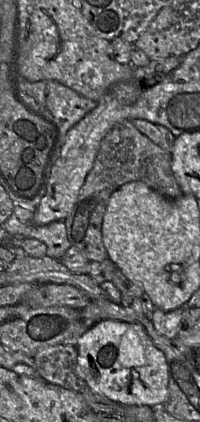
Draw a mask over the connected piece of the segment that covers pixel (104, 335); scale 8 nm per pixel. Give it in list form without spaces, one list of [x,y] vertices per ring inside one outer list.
[[[107,319],[95,324],[77,344],[77,372],[92,390],[122,405],[163,404],[169,395],[166,357],[138,323]]]

